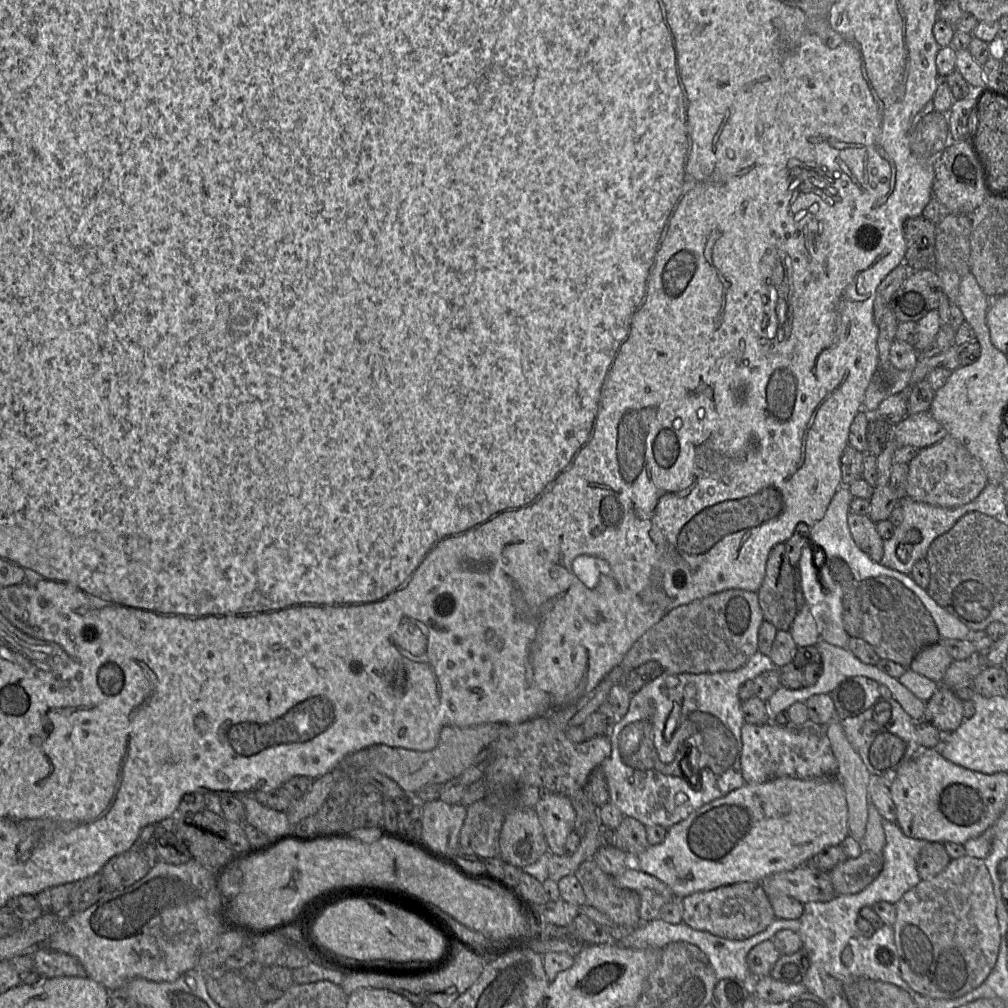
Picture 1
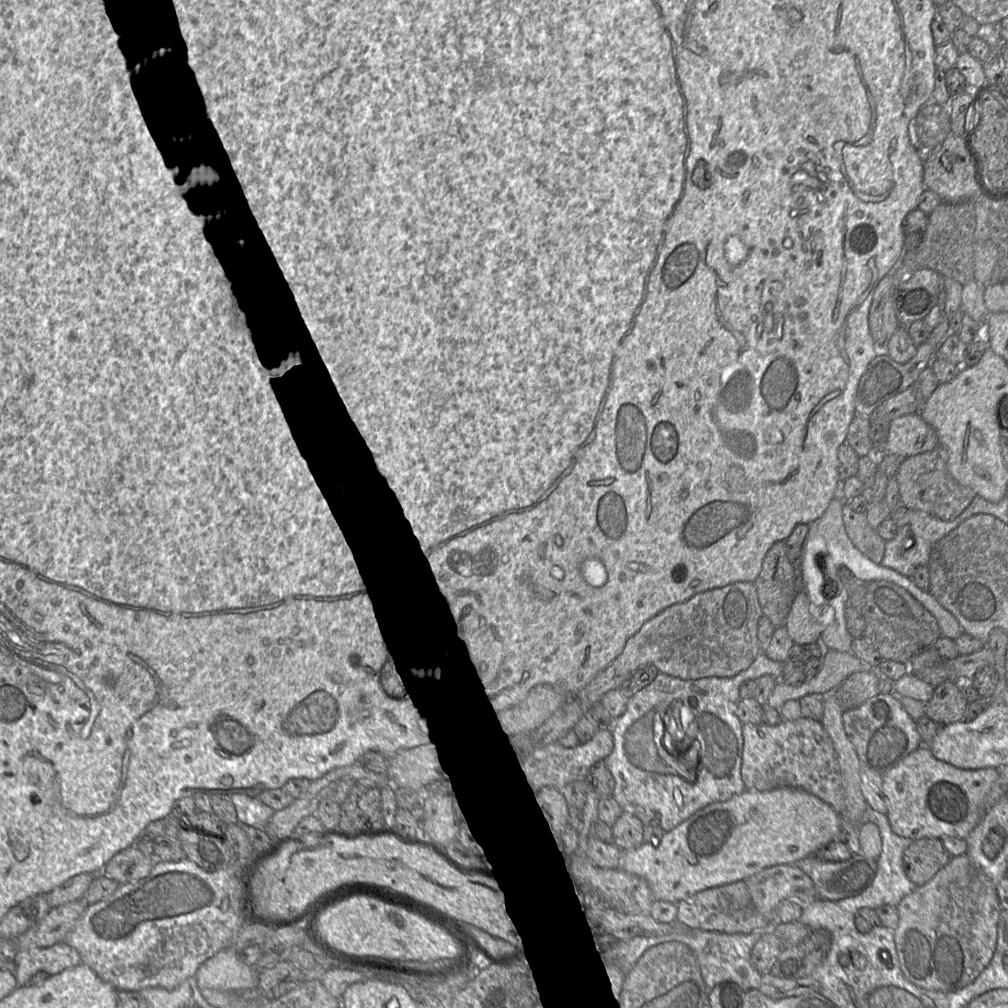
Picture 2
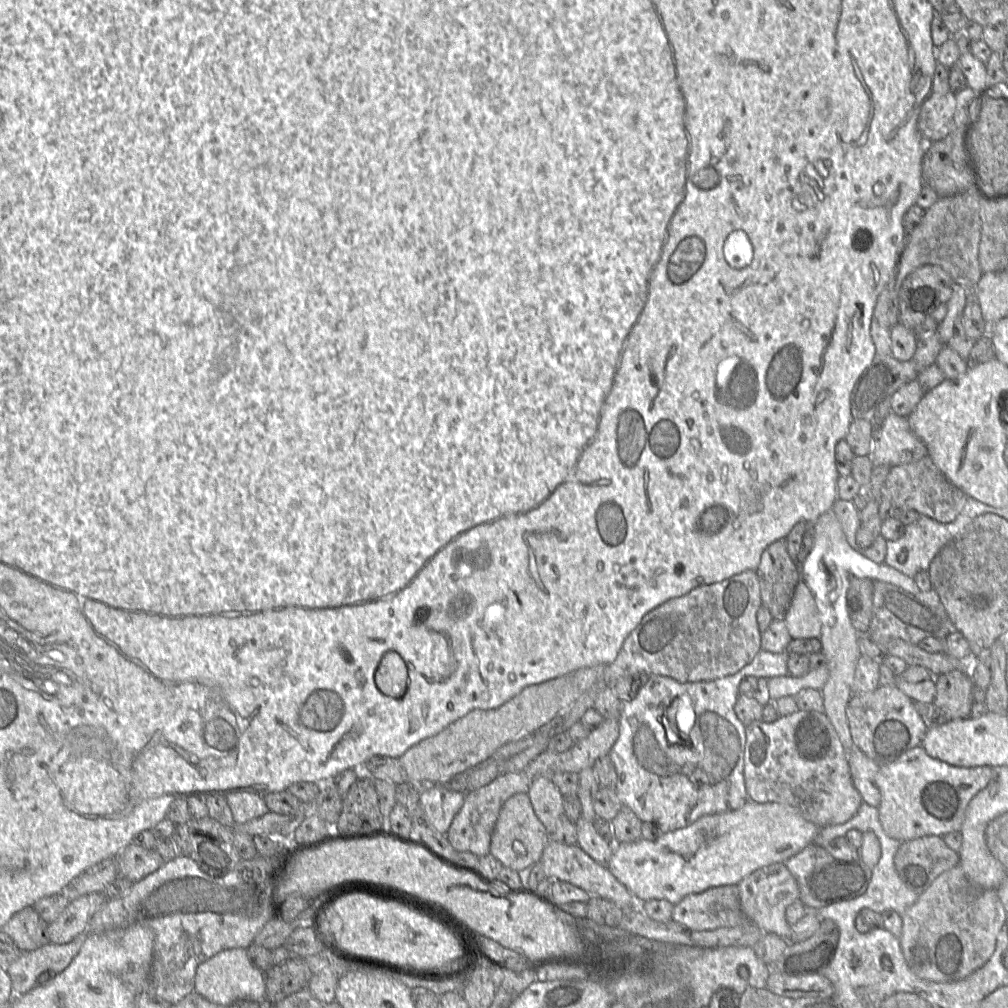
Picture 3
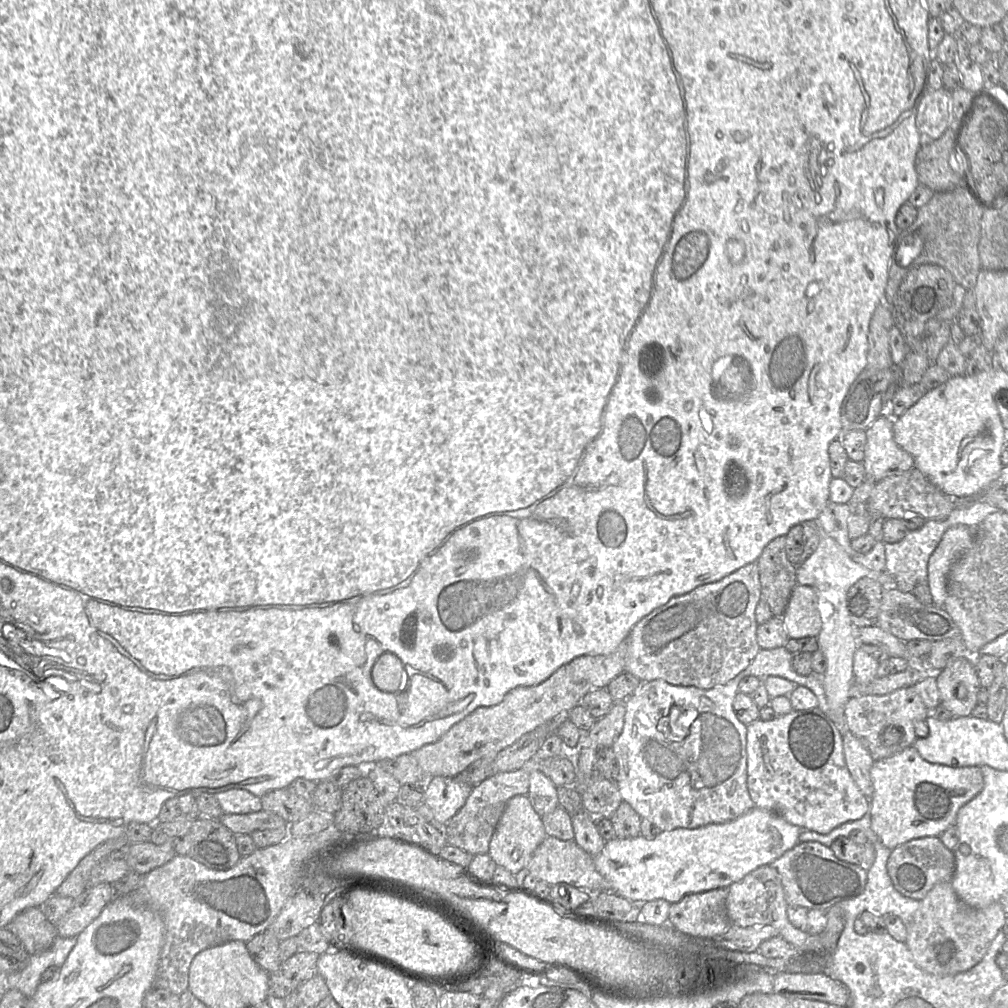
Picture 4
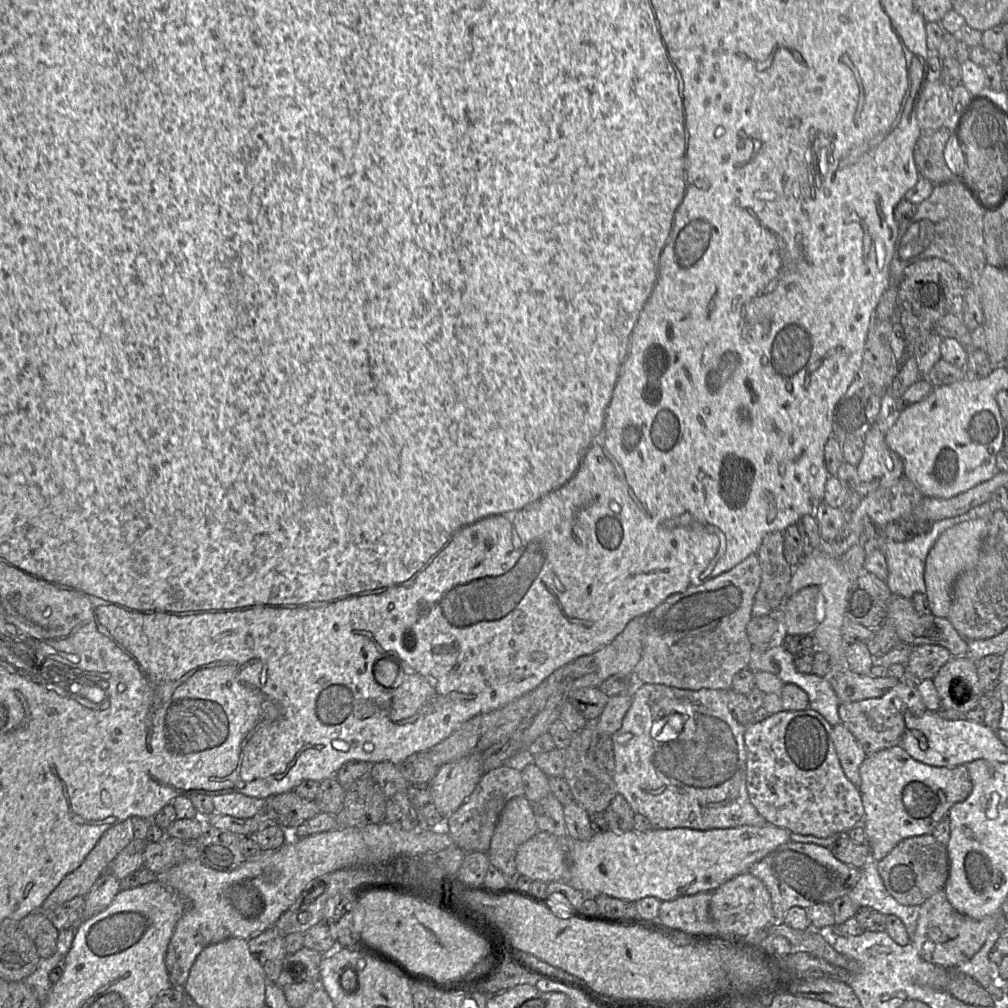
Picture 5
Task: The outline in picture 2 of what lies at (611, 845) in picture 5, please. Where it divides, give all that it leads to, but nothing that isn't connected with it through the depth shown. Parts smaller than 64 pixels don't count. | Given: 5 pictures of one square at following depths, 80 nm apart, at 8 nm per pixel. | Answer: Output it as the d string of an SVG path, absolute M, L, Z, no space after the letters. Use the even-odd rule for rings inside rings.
M792 787L759 792L745 790L731 799L697 811L671 831L665 832L658 844L644 842L639 847L623 851L618 868L644 878L655 900L679 903L700 891L737 881L780 864L795 864L815 854L822 846L843 835L843 817L829 804L811 793Z

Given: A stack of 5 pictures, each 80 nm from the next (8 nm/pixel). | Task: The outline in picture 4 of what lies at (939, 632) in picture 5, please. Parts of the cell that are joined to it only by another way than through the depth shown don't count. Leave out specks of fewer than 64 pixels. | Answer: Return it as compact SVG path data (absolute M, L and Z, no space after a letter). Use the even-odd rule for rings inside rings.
M887 586L883 592L876 625L904 642L930 640L933 642L961 637L960 629L944 607L921 603L913 592L903 592L895 586Z

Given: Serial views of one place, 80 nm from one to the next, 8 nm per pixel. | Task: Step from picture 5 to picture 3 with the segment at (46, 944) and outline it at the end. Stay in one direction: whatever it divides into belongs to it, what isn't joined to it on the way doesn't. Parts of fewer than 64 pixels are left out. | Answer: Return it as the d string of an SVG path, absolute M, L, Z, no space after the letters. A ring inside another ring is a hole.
M29 906L16 912L1 928L22 951L32 951L48 943L47 923Z

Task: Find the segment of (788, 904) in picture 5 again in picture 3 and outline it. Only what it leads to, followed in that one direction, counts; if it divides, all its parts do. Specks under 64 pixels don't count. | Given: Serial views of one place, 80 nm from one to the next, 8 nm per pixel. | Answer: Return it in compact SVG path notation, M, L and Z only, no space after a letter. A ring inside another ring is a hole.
M811 843L785 862L799 886L799 900L808 910L818 910L831 904L854 899L864 894L871 881L872 869L860 858L838 860L825 848Z

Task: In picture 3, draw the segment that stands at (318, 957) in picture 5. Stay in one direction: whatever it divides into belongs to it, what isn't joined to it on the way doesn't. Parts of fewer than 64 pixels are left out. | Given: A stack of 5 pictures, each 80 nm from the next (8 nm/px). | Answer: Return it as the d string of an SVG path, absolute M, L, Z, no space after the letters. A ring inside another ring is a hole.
M290 958L280 965L273 965L264 973L266 998L271 1003L306 988L312 977L304 958Z

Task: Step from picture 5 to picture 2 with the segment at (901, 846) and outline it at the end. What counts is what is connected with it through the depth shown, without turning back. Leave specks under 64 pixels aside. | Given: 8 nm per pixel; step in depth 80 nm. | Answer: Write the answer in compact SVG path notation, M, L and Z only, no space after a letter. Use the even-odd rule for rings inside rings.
M938 838L913 840L903 852L906 876L917 886L926 884L951 859L951 855Z

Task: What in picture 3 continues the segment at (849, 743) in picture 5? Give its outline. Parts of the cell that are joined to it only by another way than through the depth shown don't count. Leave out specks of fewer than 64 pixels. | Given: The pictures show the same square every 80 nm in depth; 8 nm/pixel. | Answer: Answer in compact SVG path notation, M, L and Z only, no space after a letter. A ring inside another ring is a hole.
M853 747L847 752L853 784L862 797L862 801L878 807L881 795L876 783L880 766L868 758L859 748Z

